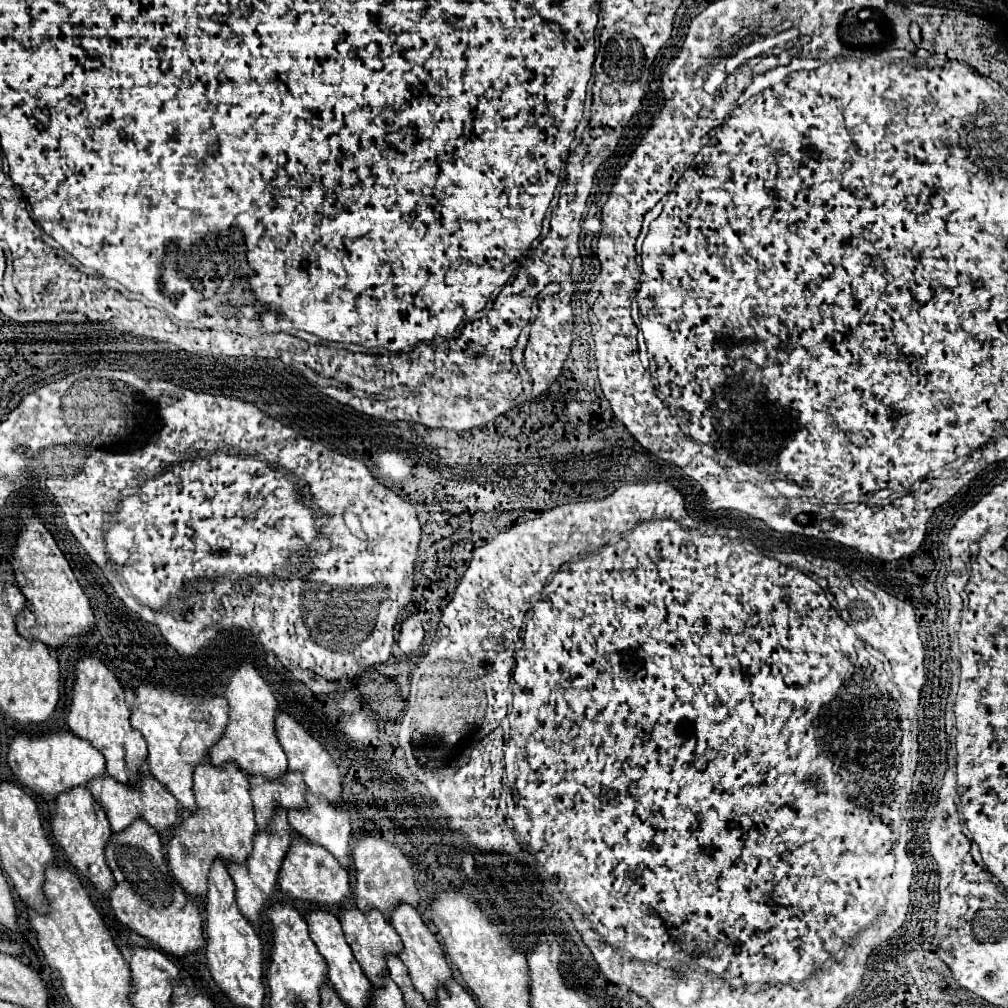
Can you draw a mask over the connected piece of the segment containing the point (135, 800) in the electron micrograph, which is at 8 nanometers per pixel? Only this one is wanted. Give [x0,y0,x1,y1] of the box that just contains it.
[88,772,178,832]

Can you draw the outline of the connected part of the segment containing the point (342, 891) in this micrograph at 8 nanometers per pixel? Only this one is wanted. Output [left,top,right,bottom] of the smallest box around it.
[278,838,350,908]

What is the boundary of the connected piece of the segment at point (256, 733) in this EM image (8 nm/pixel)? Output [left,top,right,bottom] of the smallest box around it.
[208,664,288,780]

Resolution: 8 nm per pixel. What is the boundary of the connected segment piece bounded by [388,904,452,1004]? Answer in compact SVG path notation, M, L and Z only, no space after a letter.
M400 904L396 906L390 916L388 916L388 922L392 924L392 928L398 932L400 940L402 940L402 952L398 954L400 960L406 964L408 972L410 972L410 978L414 982L414 988L428 1000L428 1004L434 1004L434 998L436 998L436 988L444 982L448 982L452 978L452 970L444 958L444 952L442 952L442 946L438 944L436 936L428 930L428 926L422 922L420 914L416 912L416 908L412 908L410 904Z

